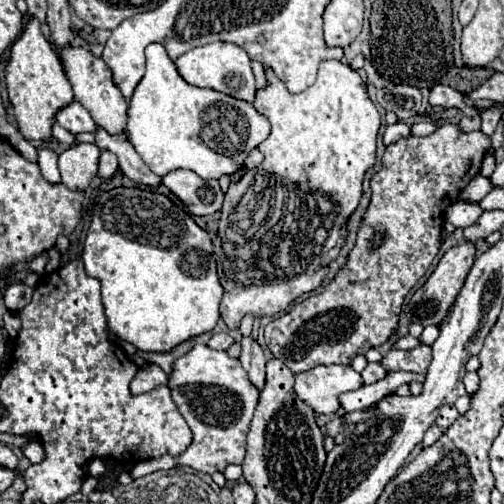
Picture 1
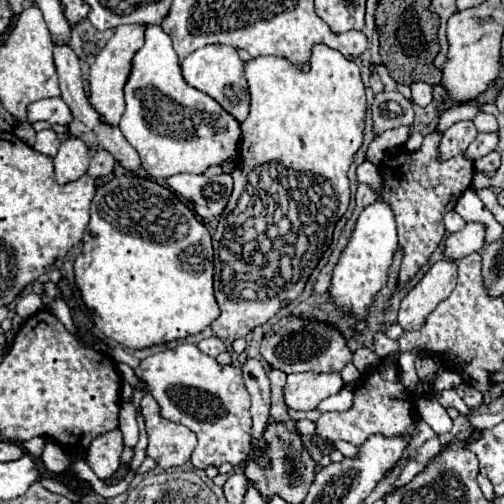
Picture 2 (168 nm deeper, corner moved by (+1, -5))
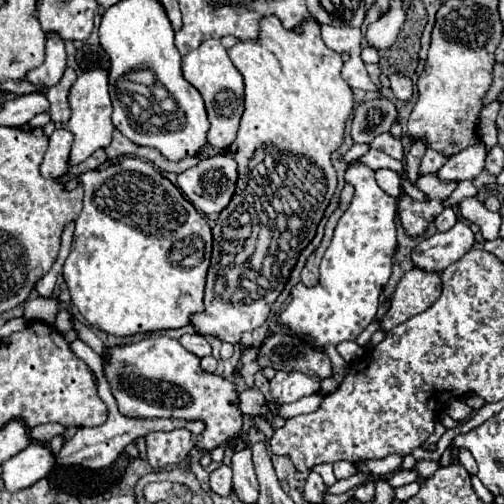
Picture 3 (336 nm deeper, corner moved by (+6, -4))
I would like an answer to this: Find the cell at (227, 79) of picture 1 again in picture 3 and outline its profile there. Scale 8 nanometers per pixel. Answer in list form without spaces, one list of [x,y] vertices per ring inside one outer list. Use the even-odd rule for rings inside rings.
[[[205,40],[199,48],[191,50],[187,56],[183,56],[183,76],[189,84],[193,84],[199,94],[205,100],[207,114],[209,114],[209,144],[227,150],[229,144],[237,136],[239,120],[243,114],[243,78],[239,70],[233,66],[231,58],[227,56],[227,50],[221,46],[219,40]]]

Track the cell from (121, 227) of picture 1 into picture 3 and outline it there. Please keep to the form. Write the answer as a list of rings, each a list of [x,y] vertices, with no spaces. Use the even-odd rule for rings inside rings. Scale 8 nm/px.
[[[125,158],[119,164],[85,172],[79,182],[85,188],[83,212],[75,222],[71,254],[63,266],[63,278],[77,310],[93,328],[113,336],[187,326],[193,314],[205,310],[203,290],[211,258],[211,228],[205,216],[141,158]]]

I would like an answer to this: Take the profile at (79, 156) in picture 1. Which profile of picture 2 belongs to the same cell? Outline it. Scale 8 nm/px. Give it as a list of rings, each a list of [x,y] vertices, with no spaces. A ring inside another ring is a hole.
[[[76,137],[62,141],[54,157],[54,179],[58,183],[70,183],[80,179],[90,165],[90,149]]]

